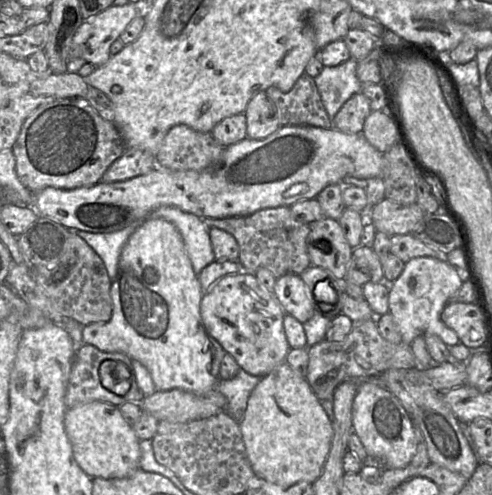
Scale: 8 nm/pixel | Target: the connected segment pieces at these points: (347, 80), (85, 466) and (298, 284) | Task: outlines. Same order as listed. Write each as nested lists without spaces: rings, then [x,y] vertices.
[[[350,58],[334,67],[324,66],[314,78],[331,122],[343,104],[362,90],[363,84],[356,75],[357,64],[358,61]]]
[[[102,401],[80,403],[67,409],[64,427],[77,464],[90,478],[126,478],[139,469],[140,440],[119,407]]]
[[[288,273],[277,278],[273,294],[284,312],[302,324],[317,311],[307,295],[307,286],[297,274]]]

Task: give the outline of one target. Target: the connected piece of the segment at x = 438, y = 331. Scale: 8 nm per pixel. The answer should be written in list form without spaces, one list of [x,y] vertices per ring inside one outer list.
[[[415,257],[405,263],[400,276],[389,284],[389,312],[393,315],[398,331],[401,334],[402,342],[411,345],[413,340],[424,334],[435,334],[439,336],[447,346],[454,346],[460,343],[457,334],[447,327],[441,320],[441,313],[448,304],[449,298],[461,287],[463,281],[458,270],[447,261],[433,257]]]

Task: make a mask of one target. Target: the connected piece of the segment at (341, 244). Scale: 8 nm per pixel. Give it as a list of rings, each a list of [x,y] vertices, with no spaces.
[[[323,217],[309,226],[306,244],[311,264],[330,271],[337,280],[344,280],[353,248],[339,222]]]

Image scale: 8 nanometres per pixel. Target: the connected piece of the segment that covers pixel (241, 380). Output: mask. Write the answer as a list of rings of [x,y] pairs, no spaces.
[[[240,368],[237,375],[229,380],[220,379],[215,387],[228,402],[227,414],[233,419],[241,420],[247,408],[247,402],[253,389],[262,377],[251,375]]]

